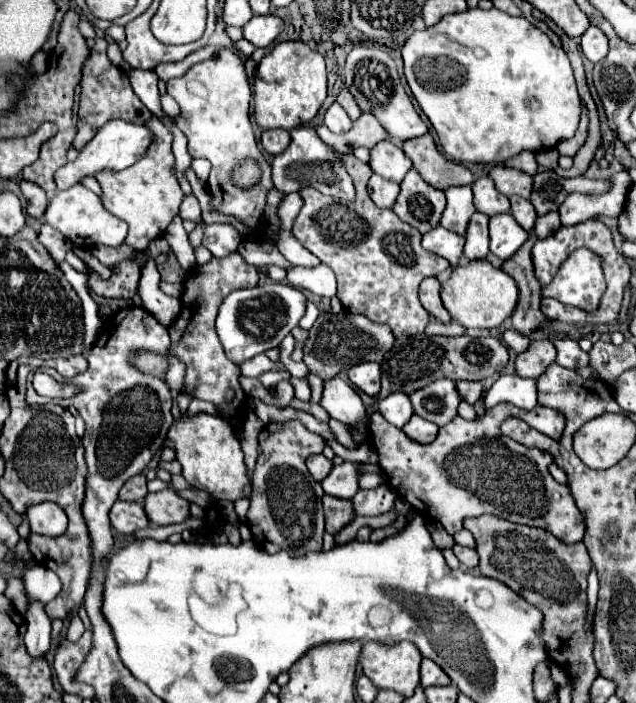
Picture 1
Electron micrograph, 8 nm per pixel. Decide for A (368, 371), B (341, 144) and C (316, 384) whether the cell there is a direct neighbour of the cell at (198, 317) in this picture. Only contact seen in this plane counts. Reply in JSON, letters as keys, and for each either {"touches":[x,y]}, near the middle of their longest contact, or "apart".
{"A":"apart","B":"apart","C":"apart"}

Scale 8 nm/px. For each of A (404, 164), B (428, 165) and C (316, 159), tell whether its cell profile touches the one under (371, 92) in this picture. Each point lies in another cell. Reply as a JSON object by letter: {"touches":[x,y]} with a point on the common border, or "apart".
{"A":{"touches":[394,140]},"B":{"touches":[414,137]},"C":"apart"}

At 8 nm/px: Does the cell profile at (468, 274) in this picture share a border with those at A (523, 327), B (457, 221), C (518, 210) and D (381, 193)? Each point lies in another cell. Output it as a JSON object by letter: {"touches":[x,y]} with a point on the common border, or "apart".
{"A":{"touches":[516,288]},"B":"apart","C":"apart","D":"apart"}

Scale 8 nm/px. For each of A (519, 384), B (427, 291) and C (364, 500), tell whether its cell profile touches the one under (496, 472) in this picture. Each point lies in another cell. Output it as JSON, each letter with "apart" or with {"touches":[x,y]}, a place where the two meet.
{"A":{"touches":[512,404]},"B":"apart","C":{"touches":[392,486]}}

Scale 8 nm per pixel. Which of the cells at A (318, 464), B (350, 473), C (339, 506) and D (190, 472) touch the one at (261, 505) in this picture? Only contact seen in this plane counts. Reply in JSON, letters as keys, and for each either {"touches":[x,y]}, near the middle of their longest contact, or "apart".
{"A":{"touches":[308,467]},"B":{"touches":[322,488]},"C":{"touches":[323,512]},"D":{"touches":[250,486]}}

